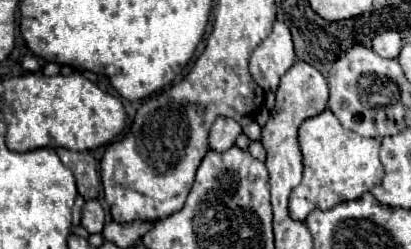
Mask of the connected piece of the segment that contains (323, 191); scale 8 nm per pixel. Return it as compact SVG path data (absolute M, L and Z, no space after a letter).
M331 110L305 120L299 128L299 146L303 152L303 180L289 196L289 216L305 220L313 210L331 210L341 202L359 200L373 186L381 184L383 166L379 160L381 142L363 138L353 130L341 126Z

